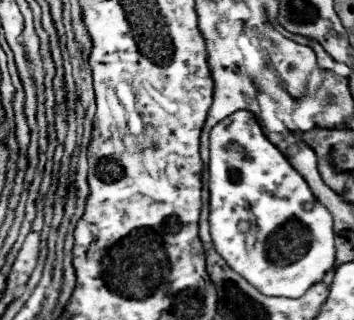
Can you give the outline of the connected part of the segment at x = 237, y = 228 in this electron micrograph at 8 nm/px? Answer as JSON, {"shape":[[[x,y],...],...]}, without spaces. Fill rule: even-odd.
{"shape":[[[236,111],[234,115],[228,115],[228,117],[222,119],[218,125],[214,125],[214,129],[210,131],[210,165],[208,165],[208,169],[210,169],[210,233],[212,233],[212,239],[214,239],[216,251],[222,255],[222,259],[224,259],[236,273],[240,273],[240,275],[242,275],[248,283],[252,283],[260,293],[276,297],[302,297],[302,295],[308,291],[308,287],[312,287],[314,283],[322,281],[324,273],[334,267],[334,231],[332,231],[332,215],[330,215],[328,209],[322,207],[322,203],[310,193],[310,189],[308,189],[304,177],[288,163],[288,159],[280,153],[280,149],[278,149],[274,143],[270,143],[270,139],[264,135],[260,123],[256,121],[254,113],[250,113],[250,111]],[[250,199],[254,199],[252,211],[250,211],[250,203],[248,203]],[[306,202],[312,203],[313,208],[311,210],[304,208],[303,204]],[[284,221],[288,223],[288,229],[280,229],[280,231],[278,231],[278,225],[282,225]]]}

